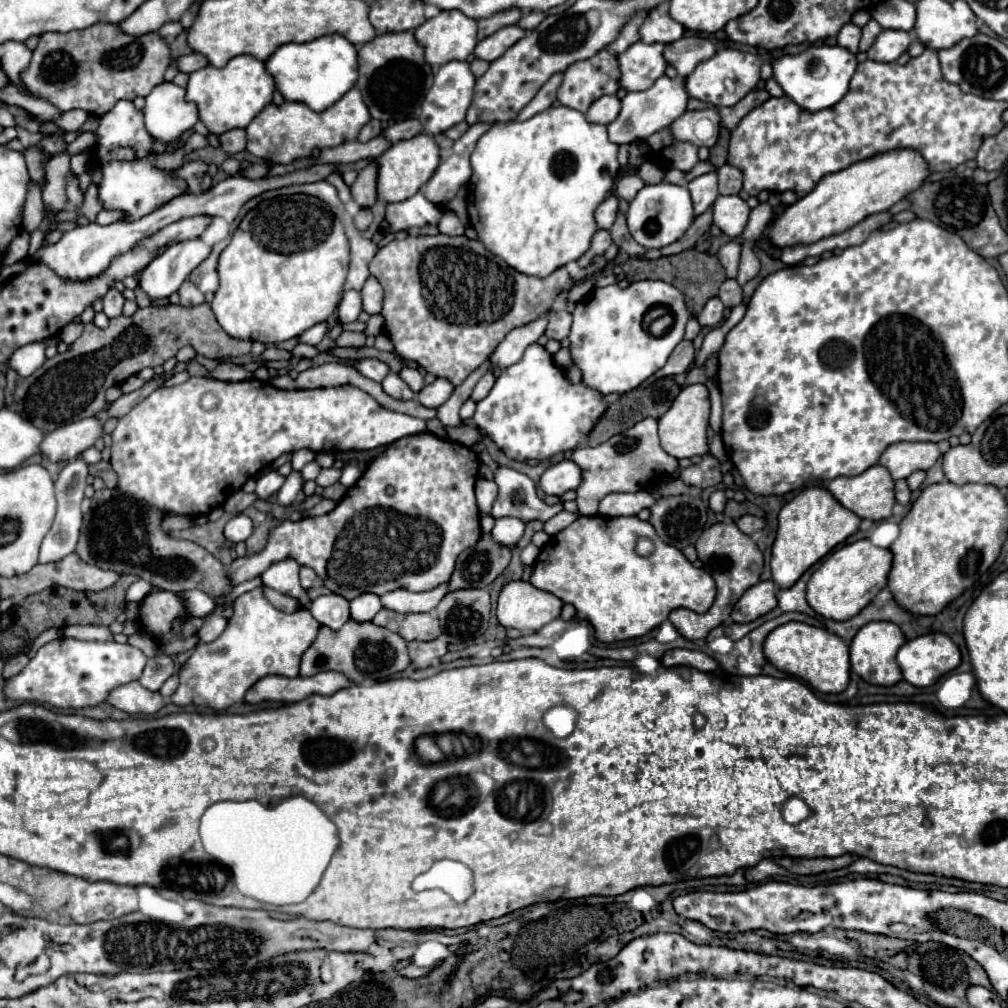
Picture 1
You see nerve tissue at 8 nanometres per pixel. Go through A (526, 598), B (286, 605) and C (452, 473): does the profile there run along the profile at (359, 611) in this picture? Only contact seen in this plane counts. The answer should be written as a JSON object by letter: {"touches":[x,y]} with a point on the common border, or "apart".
{"A":"apart","B":"apart","C":{"touches":[365,593]}}

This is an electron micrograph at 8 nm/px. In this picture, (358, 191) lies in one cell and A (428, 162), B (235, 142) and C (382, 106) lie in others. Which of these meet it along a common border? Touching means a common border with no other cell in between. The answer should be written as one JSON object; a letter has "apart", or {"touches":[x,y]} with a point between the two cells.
{"A":{"touches":[376,179]},"B":"apart","C":"apart"}

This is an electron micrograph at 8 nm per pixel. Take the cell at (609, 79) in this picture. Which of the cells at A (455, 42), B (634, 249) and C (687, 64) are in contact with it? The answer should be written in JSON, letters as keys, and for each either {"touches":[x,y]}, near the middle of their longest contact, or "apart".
{"A":"apart","B":"apart","C":"apart"}

